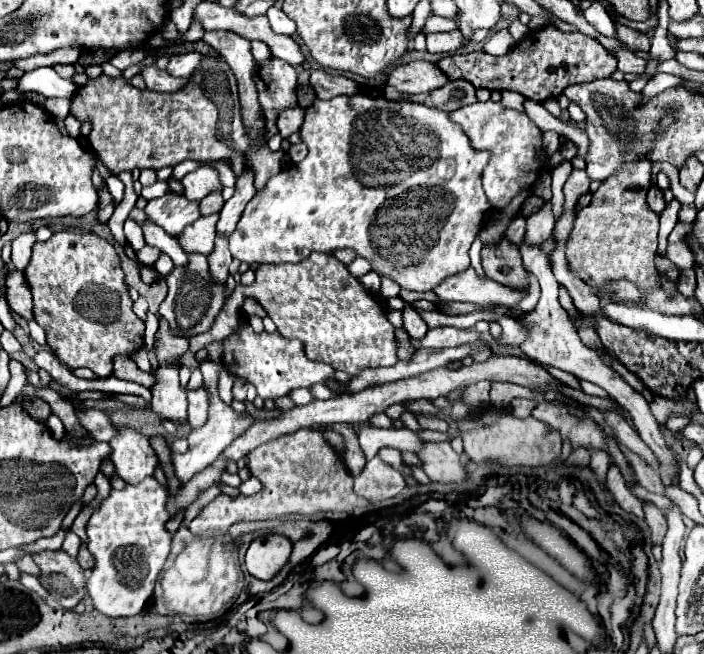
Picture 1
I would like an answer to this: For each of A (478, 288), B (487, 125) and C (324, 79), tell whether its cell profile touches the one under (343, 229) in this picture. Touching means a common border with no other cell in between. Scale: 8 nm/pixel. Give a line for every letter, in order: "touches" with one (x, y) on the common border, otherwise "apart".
A: touches (451, 275)
B: touches (475, 150)
C: touches (337, 95)

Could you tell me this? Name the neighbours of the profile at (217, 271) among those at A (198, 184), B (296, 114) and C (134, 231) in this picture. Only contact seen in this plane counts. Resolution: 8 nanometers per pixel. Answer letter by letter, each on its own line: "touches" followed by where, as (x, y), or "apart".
A: apart
B: apart
C: apart

